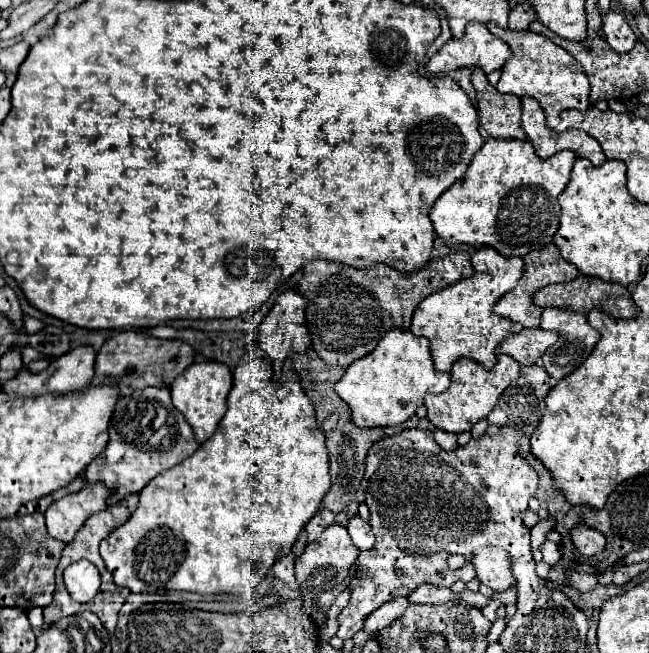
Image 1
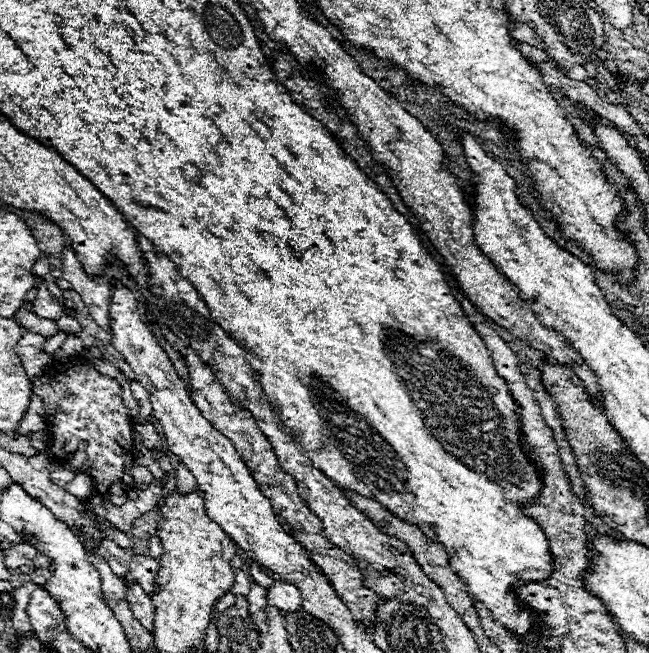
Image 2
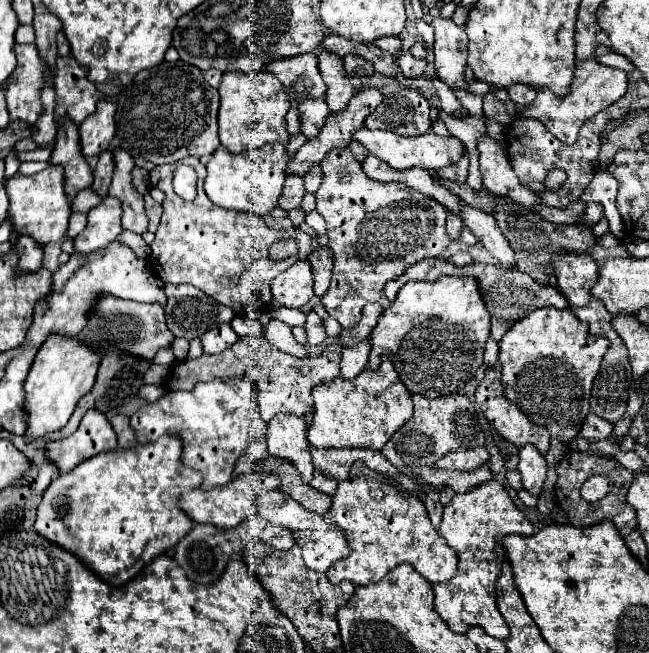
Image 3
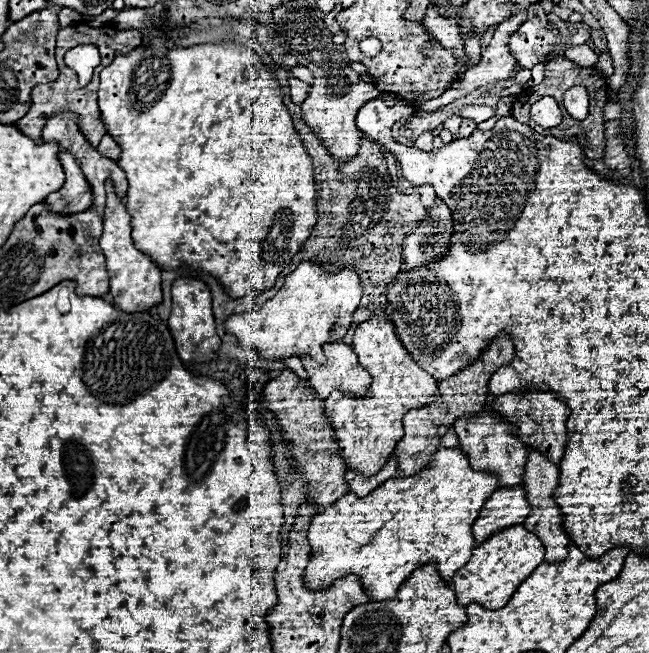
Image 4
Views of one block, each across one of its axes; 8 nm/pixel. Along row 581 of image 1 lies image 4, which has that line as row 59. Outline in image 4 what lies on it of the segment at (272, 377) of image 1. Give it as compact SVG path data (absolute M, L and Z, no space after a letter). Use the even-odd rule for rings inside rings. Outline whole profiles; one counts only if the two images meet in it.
M158 2L154 8L132 8L124 10L114 18L114 26L126 26L128 30L138 30L142 34L142 42L128 54L118 54L110 66L100 72L100 90L98 90L98 108L102 120L108 128L108 134L120 144L122 154L118 164L124 168L128 178L128 196L126 204L132 212L132 240L136 248L148 252L158 266L162 268L180 268L182 264L202 268L204 272L216 276L224 290L232 298L246 296L252 288L256 292L268 290L274 286L278 274L290 266L290 258L302 248L304 240L310 236L312 224L316 224L316 192L314 192L314 178L312 178L312 160L302 144L292 116L284 106L284 96L280 90L280 82L268 70L268 66L260 60L260 56L248 50L240 42L218 42L218 44L198 44L190 48L168 48L164 46L164 36L158 32L166 20L166 4Z

